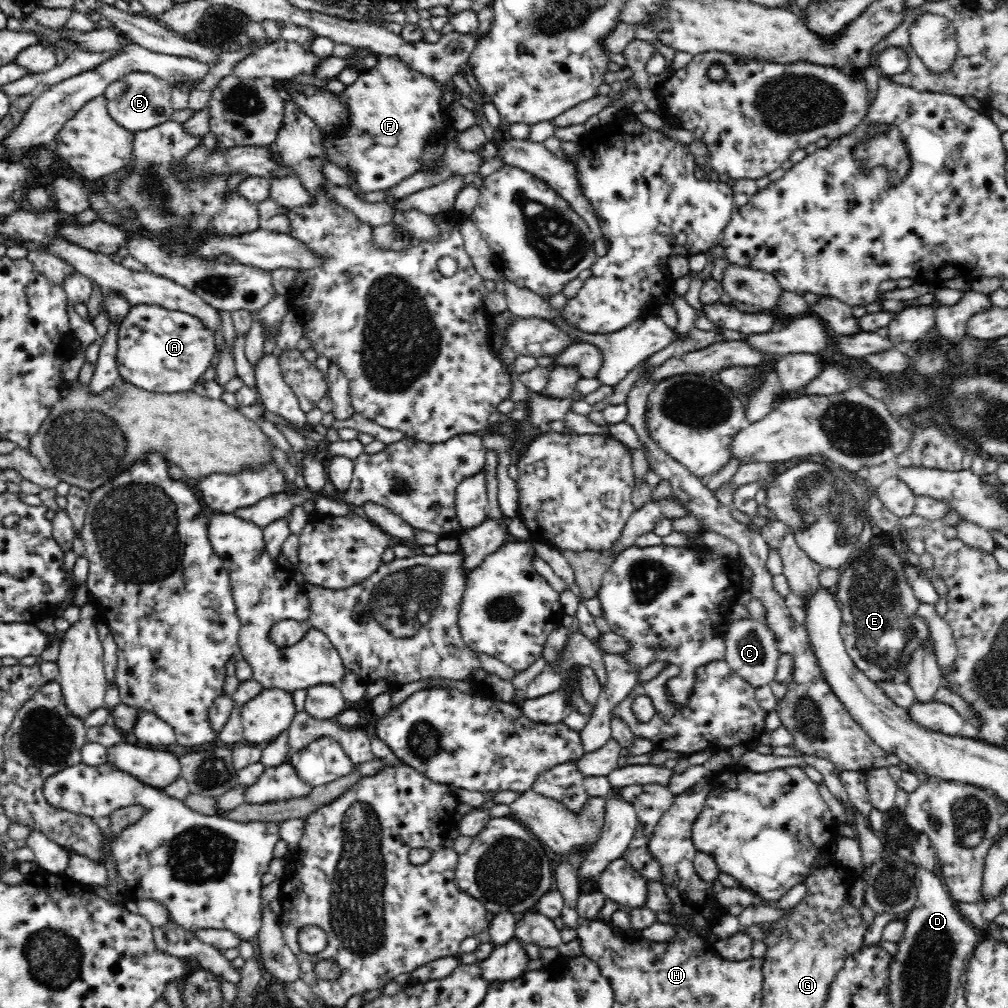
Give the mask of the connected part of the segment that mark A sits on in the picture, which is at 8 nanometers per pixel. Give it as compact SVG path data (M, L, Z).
M132 305L118 332L117 363L125 382L150 392L192 391L216 352L214 336L198 318L160 306Z

